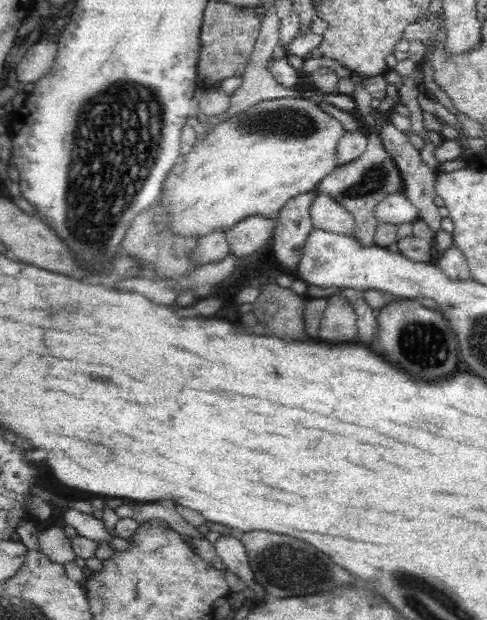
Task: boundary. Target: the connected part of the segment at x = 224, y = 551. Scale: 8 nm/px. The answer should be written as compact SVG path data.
M222 535L216 539L213 545L215 546L216 554L222 559L224 566L229 572L236 574L236 576L246 582L247 586L255 591L255 596L259 597L260 600L267 598L264 589L254 579L242 541L232 535Z

